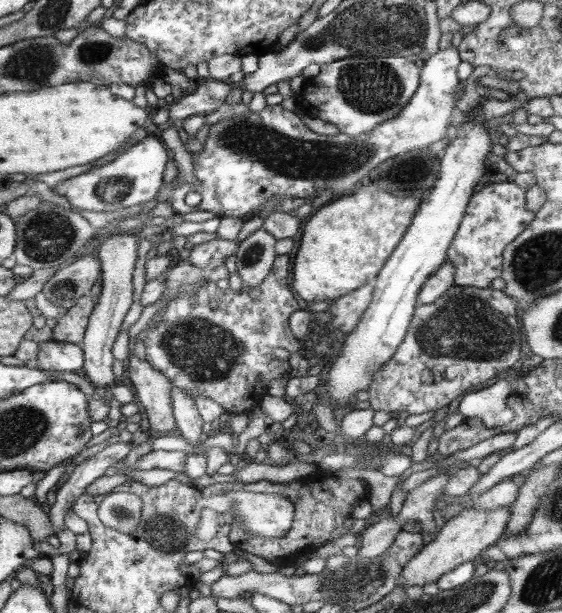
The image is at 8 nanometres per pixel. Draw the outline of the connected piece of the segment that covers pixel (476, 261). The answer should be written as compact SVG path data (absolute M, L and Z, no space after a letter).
M509 179L501 184L485 184L479 192L474 192L465 208L463 222L447 249L447 264L453 264L453 284L464 287L489 288L494 278L502 276L504 252L535 218L536 212L527 209L525 201L525 188L521 187L521 180Z

